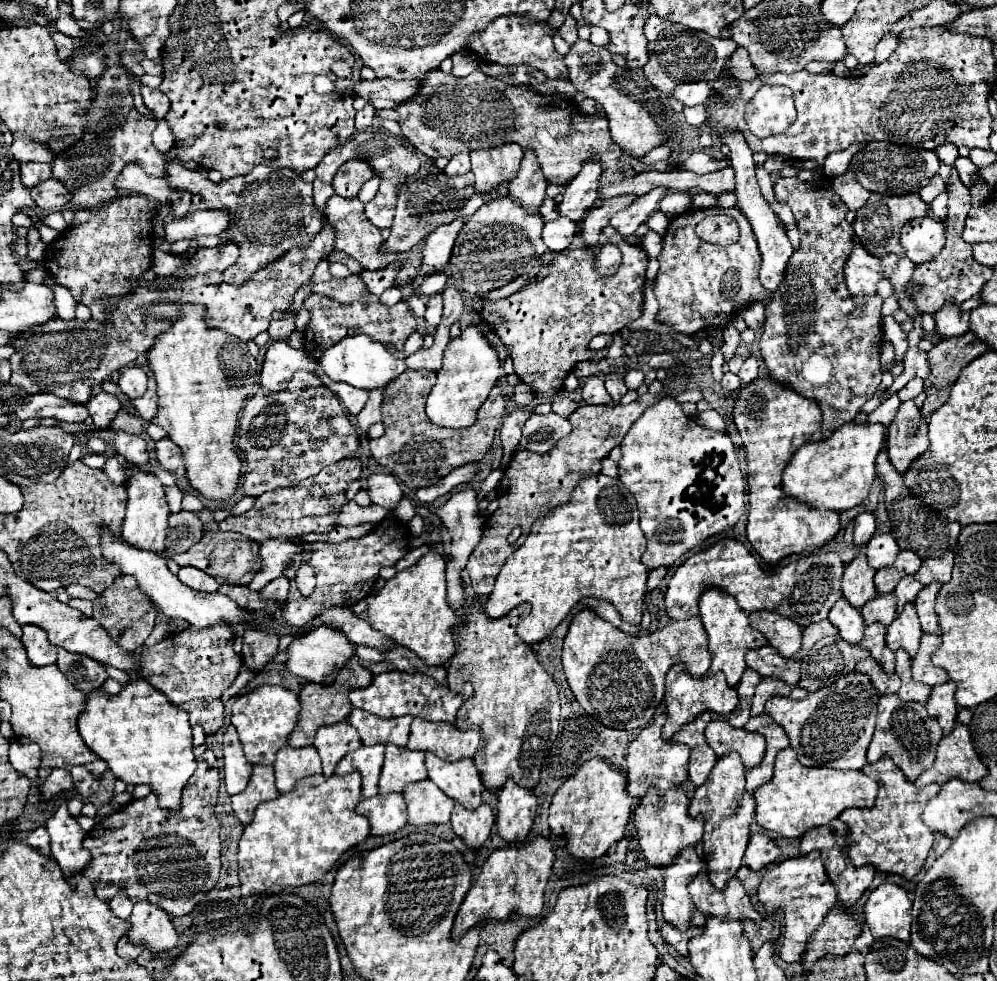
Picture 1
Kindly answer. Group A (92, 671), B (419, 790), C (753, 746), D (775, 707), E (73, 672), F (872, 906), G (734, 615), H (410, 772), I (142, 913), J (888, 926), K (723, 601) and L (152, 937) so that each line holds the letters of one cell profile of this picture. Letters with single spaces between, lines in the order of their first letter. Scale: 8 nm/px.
A E
B
C
D
F J
G K
H
I L

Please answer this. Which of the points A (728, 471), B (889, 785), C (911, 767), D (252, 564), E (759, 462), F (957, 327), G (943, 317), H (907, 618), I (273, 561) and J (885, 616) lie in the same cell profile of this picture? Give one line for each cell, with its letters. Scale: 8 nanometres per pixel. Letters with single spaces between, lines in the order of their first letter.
A
B
C
D
E
F G
H
I
J

